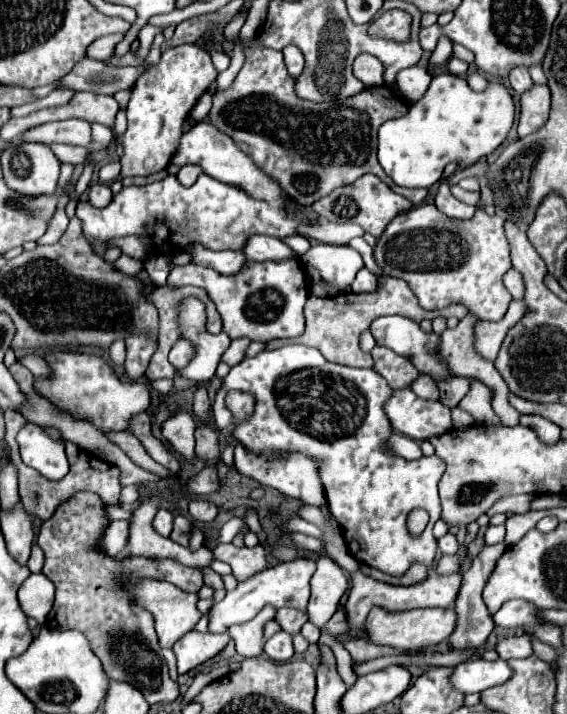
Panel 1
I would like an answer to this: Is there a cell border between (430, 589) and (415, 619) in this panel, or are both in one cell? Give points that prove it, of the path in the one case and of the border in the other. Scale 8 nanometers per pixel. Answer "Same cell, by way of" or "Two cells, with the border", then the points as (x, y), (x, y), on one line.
Two cells, with the border (363, 626), (369, 612), (374, 607), (382, 608), (387, 612), (406, 612), (407, 610), (419, 608), (454, 607)

